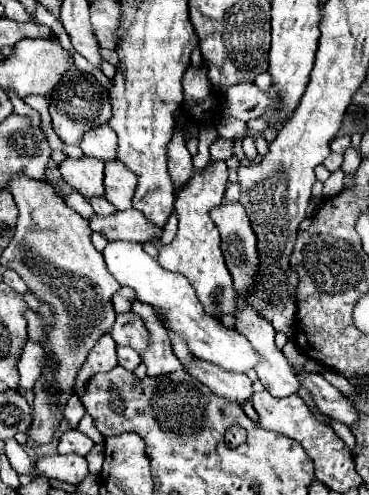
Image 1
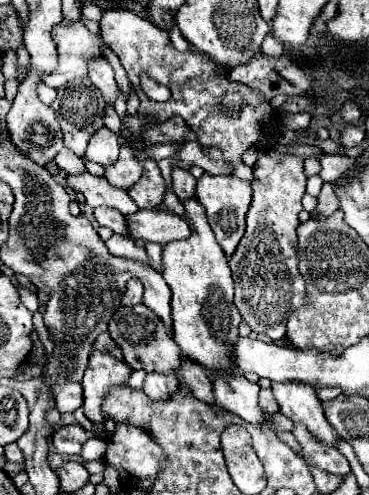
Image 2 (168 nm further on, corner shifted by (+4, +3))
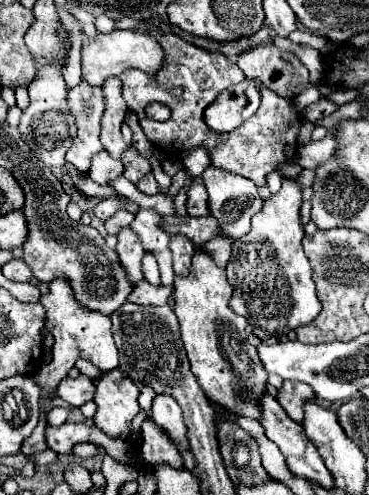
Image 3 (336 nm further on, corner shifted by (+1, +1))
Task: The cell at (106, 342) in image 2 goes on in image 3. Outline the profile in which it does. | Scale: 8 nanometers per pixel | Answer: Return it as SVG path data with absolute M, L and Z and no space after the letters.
M55 280L49 284L49 294L41 296L41 304L47 310L47 328L51 330L55 344L51 348L53 360L49 364L43 364L35 376L35 380L39 380L39 388L41 388L41 400L53 400L57 398L57 386L61 382L61 378L67 376L69 368L75 366L77 358L85 358L91 364L95 364L101 372L113 370L119 364L119 356L117 356L117 348L111 336L111 320L109 316L103 316L99 312L89 312L83 306L79 306L73 296L71 296L71 286L65 280Z

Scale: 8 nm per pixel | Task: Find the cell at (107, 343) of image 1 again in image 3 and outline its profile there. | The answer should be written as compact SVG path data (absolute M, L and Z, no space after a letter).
M117 368L103 372L93 380L97 412L93 422L111 438L125 438L129 434L129 424L141 410L137 396L139 386L133 380L127 380Z

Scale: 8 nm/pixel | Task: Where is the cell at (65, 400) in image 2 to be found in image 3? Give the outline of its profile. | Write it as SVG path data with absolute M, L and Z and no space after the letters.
M79 374L77 378L63 378L61 384L59 384L59 398L63 398L65 402L69 402L71 406L79 408L83 406L85 402L89 402L93 398L93 392L95 392L95 386L91 382L91 378Z

